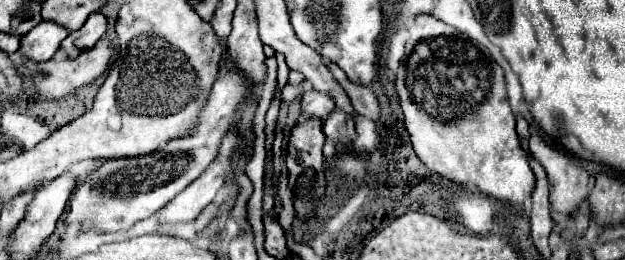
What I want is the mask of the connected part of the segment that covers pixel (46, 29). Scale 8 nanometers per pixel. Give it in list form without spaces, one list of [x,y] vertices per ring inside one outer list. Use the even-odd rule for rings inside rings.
[[[42,21],[20,39],[20,53],[36,63],[48,61],[54,57],[54,53],[58,51],[66,35],[68,35],[68,29],[52,21]]]

